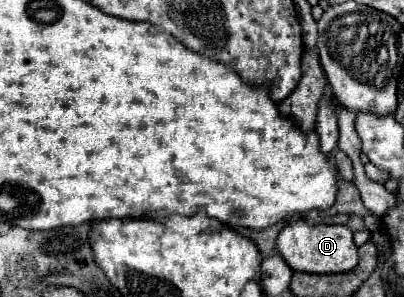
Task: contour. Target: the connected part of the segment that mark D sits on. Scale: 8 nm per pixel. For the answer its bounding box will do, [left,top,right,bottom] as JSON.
[276,221,358,273]

